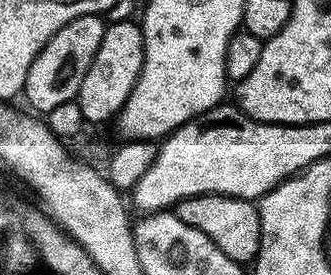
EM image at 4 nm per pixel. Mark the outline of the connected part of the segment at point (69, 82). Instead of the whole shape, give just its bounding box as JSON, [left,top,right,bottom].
[25,16,109,114]

